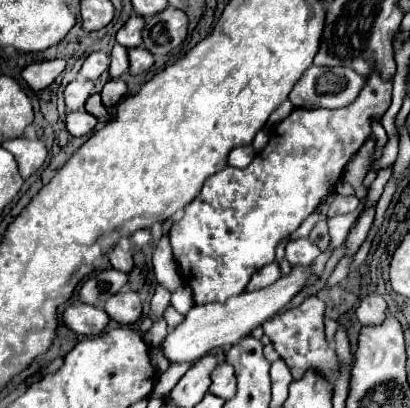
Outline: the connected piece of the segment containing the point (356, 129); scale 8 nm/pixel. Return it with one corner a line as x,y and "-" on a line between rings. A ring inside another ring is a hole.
379,74
367,78
365,88
359,98
339,110
329,108
295,108
283,122
279,122
271,134
269,144
253,158
253,162
239,170
233,166
209,176
201,192
185,206
185,214
169,230
169,240
173,256
179,264
185,284
193,292
195,304
225,302
231,296
245,292
253,272
275,260
275,246
289,234
293,234
299,224
319,206
319,202
333,192
337,178
341,178
345,164
363,146
371,134
371,120
381,118
391,104
393,82
381,80

